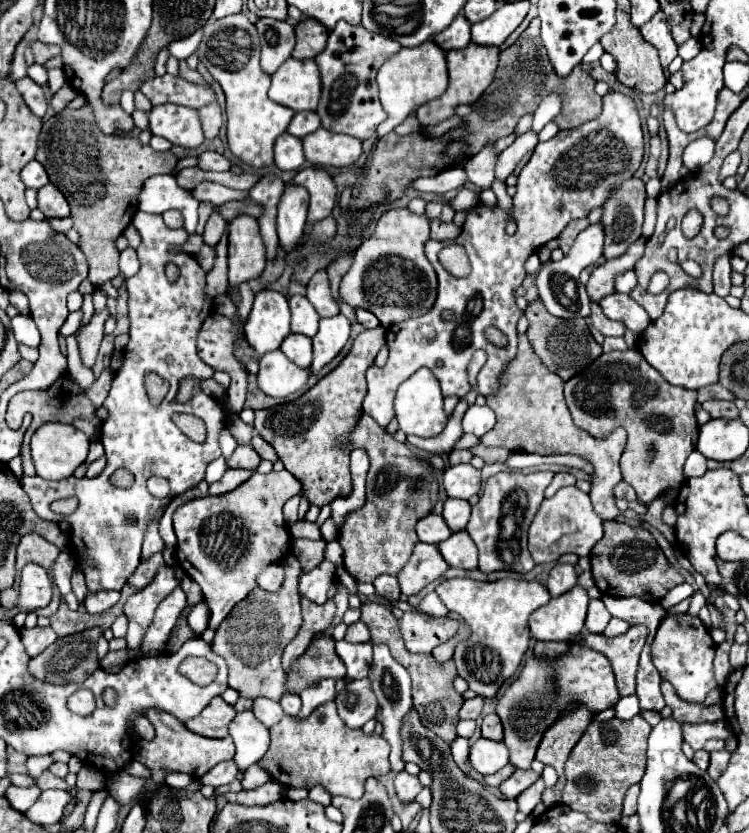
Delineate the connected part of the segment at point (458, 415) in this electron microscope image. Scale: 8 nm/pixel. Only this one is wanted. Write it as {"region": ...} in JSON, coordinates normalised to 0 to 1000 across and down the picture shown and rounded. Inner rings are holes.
{"region":[[[613,480],[610,487],[607,487],[607,492],[605,492],[605,496],[599,499],[597,514],[594,514],[586,523],[581,523],[581,526],[543,523],[543,533],[557,535],[557,538],[562,538],[562,540],[570,540],[570,543],[575,543],[575,545],[594,545],[594,543],[599,545],[602,538],[605,538],[605,533],[607,533],[607,528],[618,521],[618,519],[615,519],[615,502],[618,502],[618,497],[621,497],[623,490],[626,490],[626,485],[618,483],[618,480]]]}

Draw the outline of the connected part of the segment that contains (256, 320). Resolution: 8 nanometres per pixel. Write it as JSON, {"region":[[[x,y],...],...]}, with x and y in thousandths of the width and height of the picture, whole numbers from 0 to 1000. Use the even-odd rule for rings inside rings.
{"region":[[[348,348],[340,353],[338,372],[327,387],[327,401],[346,427],[370,420],[386,396],[389,375],[383,358],[370,348]]]}

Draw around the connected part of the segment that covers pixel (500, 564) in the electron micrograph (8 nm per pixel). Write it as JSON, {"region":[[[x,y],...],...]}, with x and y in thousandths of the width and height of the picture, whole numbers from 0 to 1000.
{"region":[[[666,567],[656,571],[642,591],[640,603],[632,607],[623,639],[640,658],[640,684],[653,689],[661,684],[706,687],[714,677],[704,660],[704,634],[714,622],[725,591],[738,576],[738,567],[714,567],[698,571],[696,567]]]}

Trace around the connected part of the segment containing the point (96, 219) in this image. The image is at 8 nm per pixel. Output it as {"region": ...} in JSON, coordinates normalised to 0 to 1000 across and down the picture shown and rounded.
{"region":[[[116,122],[103,132],[87,130],[73,142],[57,146],[47,192],[57,197],[65,216],[87,233],[95,247],[100,276],[108,281],[105,298],[119,315],[121,341],[138,341],[159,331],[159,300],[154,298],[154,288],[183,255],[183,238],[194,216],[207,209],[228,209],[236,187],[228,180],[207,182],[178,161],[135,158],[124,127]]]}

